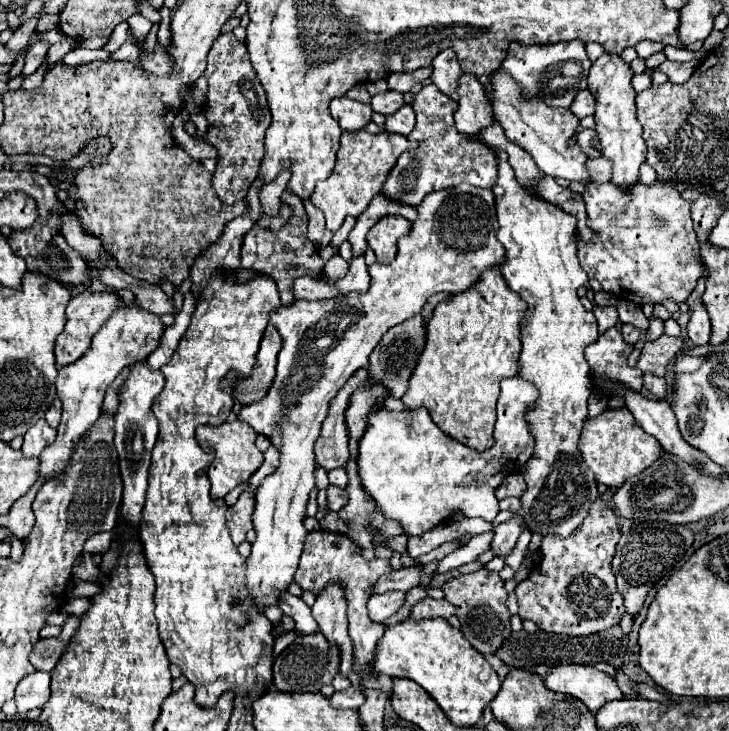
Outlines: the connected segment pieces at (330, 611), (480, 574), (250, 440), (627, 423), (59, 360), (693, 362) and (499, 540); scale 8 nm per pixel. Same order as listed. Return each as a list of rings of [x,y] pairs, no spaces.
[[[328,584],[312,606],[312,616],[320,626],[320,632],[330,644],[340,648],[340,672],[344,676],[354,672],[352,660],[352,640],[348,636],[346,620],[346,600],[336,584]]]
[[[478,570],[474,574],[464,574],[450,579],[442,589],[445,599],[456,607],[456,616],[460,620],[464,638],[484,656],[496,654],[500,650],[500,644],[504,644],[504,640],[510,636],[510,612],[506,608],[508,592],[498,572]]]
[[[242,420],[224,422],[220,426],[200,426],[196,430],[196,438],[200,440],[204,450],[208,450],[208,448],[216,450],[212,464],[206,468],[206,476],[212,482],[212,492],[210,492],[212,498],[224,498],[238,484],[246,482],[260,468],[260,464],[262,464],[262,452],[254,444],[256,430],[252,430]]]
[[[626,406],[616,408],[616,410],[606,408],[600,416],[586,418],[580,438],[582,438],[580,440],[580,454],[582,454],[584,462],[594,472],[594,476],[600,484],[606,484],[606,486],[612,486],[612,488],[618,488],[630,476],[640,474],[662,452],[660,442],[652,434],[646,434],[638,426],[638,422],[634,420],[634,416],[628,412]]]
[[[84,290],[80,294],[76,294],[66,306],[66,328],[56,338],[56,346],[54,346],[56,364],[66,366],[66,364],[72,364],[74,360],[78,360],[92,346],[92,336],[102,328],[102,324],[108,322],[112,312],[116,312],[120,306],[122,306],[122,298],[118,292]]]
[[[678,356],[674,370],[676,372],[694,372],[700,368],[702,362],[704,362],[704,356],[682,356],[682,358]]]
[[[514,518],[508,520],[508,522],[504,522],[504,524],[500,524],[494,530],[494,538],[492,538],[492,544],[490,544],[492,552],[496,556],[500,556],[500,558],[506,558],[508,554],[512,554],[522,528],[524,528],[522,520],[514,520]]]

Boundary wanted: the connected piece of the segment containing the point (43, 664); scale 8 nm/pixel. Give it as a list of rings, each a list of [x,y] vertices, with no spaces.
[[[70,614],[68,620],[66,620],[66,624],[64,624],[64,628],[62,628],[62,634],[60,634],[60,636],[56,636],[56,638],[46,638],[46,640],[42,638],[42,640],[34,646],[34,650],[32,650],[32,654],[30,654],[30,662],[32,662],[38,670],[42,670],[42,672],[52,672],[54,666],[58,664],[58,660],[60,660],[64,648],[68,648],[72,636],[76,634],[76,628],[78,628],[78,626],[80,626],[80,616]]]

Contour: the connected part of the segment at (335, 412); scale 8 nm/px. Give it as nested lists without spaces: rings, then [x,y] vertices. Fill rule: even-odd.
[[[360,368],[360,372],[356,372],[356,376],[352,376],[352,380],[348,380],[348,384],[344,384],[344,388],[340,388],[340,392],[332,398],[332,404],[328,408],[328,416],[322,424],[322,432],[316,440],[314,452],[316,452],[316,460],[320,466],[324,466],[326,470],[332,468],[344,468],[348,458],[350,458],[350,450],[348,450],[348,428],[346,428],[346,410],[350,404],[350,396],[364,388],[364,382],[368,378],[368,372],[364,368]]]

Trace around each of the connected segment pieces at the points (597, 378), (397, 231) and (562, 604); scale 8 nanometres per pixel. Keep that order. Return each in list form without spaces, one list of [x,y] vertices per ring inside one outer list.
[[[610,328],[608,332],[600,334],[598,340],[584,350],[594,386],[602,386],[604,380],[620,380],[632,390],[642,390],[644,374],[638,368],[630,368],[626,364],[630,352],[632,346],[622,340],[618,328]]]
[[[384,216],[372,226],[368,232],[368,246],[374,250],[378,262],[390,264],[396,258],[398,240],[408,234],[408,228],[412,228],[412,222],[400,216]]]
[[[596,500],[592,504],[586,520],[568,538],[556,538],[556,536],[544,538],[540,546],[542,560],[534,566],[530,576],[524,582],[520,582],[514,590],[520,606],[518,616],[522,620],[532,620],[544,632],[564,634],[564,636],[588,636],[616,626],[624,614],[622,596],[616,590],[616,578],[610,570],[610,562],[616,550],[616,540],[620,540],[618,516],[602,500]]]

